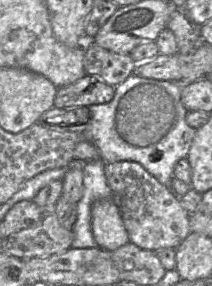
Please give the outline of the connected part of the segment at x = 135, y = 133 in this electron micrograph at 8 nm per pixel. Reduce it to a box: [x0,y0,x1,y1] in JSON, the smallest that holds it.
[71,73,196,248]

